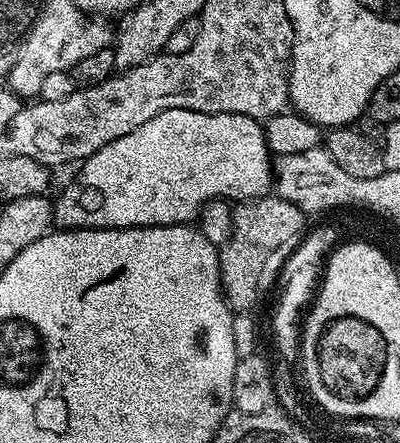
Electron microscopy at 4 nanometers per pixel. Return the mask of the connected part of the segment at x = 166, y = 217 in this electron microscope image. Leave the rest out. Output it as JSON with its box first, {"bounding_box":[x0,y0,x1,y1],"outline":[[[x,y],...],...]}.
{"bounding_box":[53,110,273,230],"outline":[[[166,110],[141,124],[133,132],[105,144],[91,158],[82,163],[79,175],[64,188],[53,202],[53,222],[56,227],[64,230],[122,230],[125,226],[173,226],[191,224],[200,217],[201,208],[215,199],[224,199],[231,204],[247,204],[252,200],[266,198],[273,190],[273,162],[269,153],[267,136],[264,127],[253,124],[252,119],[242,114],[202,114],[192,110]]]}

